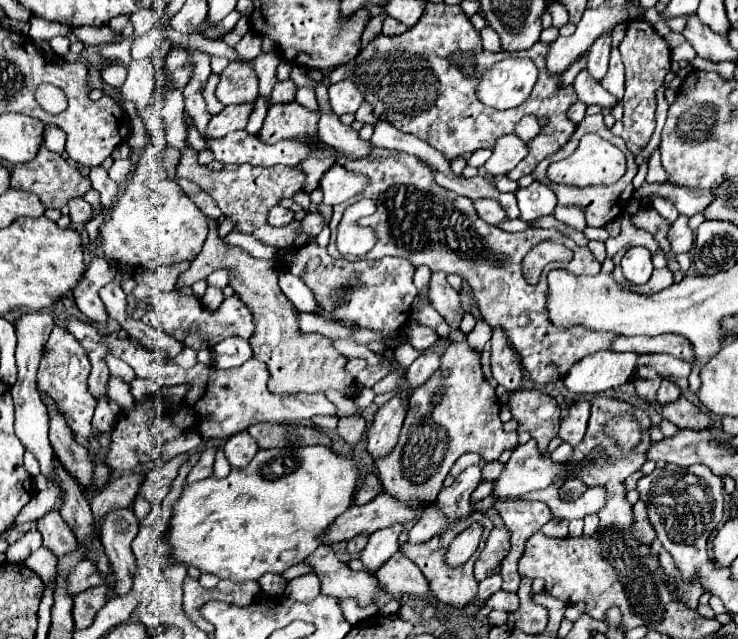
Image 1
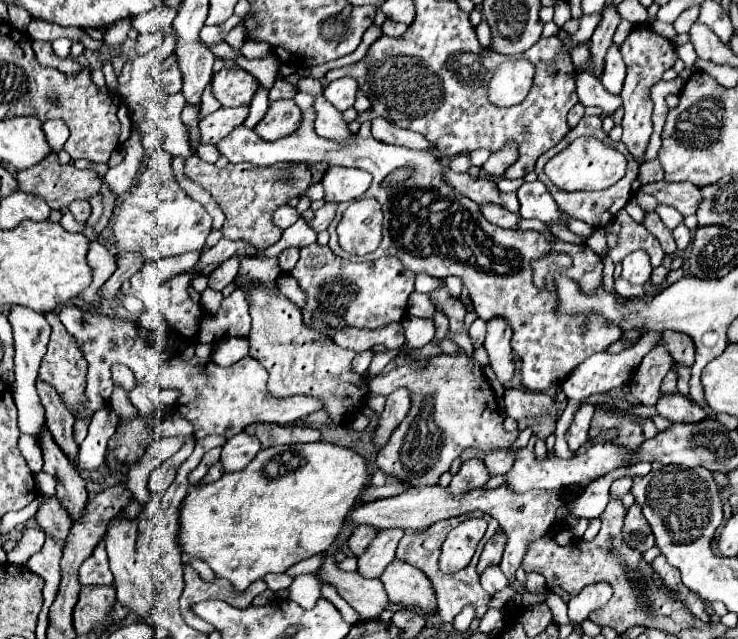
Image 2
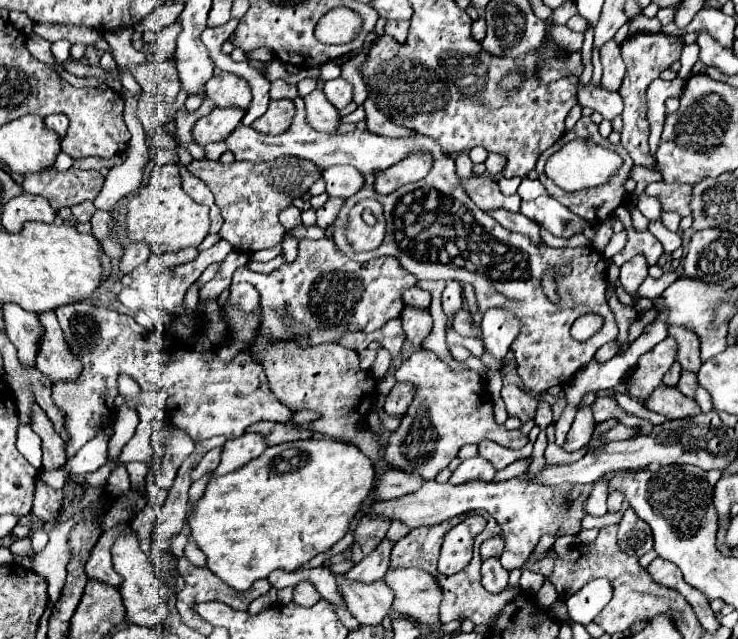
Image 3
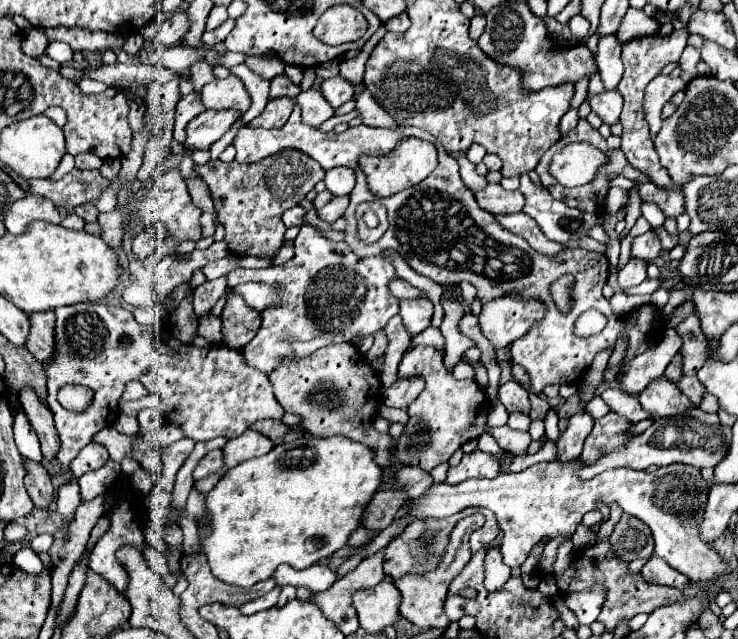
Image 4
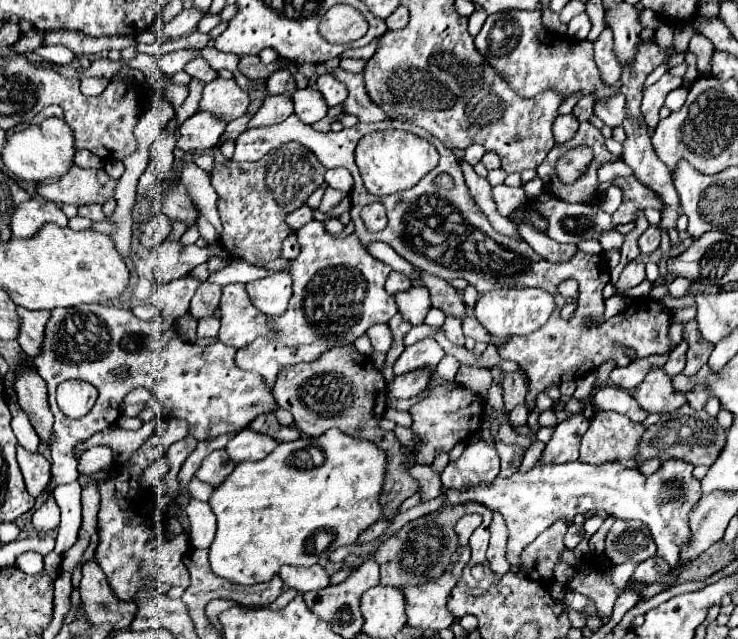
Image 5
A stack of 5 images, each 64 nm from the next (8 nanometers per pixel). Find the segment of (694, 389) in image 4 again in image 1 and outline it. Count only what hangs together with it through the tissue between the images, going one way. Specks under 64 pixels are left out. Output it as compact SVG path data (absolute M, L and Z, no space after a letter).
M642 354L636 366L652 366L660 374L660 378L672 380L680 390L688 388L690 364L684 360L678 360L668 354Z

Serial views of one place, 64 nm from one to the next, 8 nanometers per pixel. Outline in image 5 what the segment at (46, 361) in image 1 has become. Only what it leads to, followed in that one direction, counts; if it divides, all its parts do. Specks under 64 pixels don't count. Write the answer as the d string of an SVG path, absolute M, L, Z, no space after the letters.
M18 308L18 314L22 318L18 344L24 348L28 356L34 358L40 354L40 344L44 340L44 328L50 312L30 312L26 308Z

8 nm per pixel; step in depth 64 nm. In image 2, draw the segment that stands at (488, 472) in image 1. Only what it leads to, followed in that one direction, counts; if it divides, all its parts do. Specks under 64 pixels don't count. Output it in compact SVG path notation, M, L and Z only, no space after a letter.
M507 449L494 450L490 455L486 455L484 463L489 470L490 475L496 476L499 474L506 474L514 464L518 450L520 449L515 451Z

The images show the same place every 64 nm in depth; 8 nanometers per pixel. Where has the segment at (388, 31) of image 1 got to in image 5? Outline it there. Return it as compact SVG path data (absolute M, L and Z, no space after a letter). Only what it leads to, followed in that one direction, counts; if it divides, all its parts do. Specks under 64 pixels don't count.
M400 6L394 14L390 14L390 16L386 18L388 30L400 30L400 28L404 28L406 24L408 24L408 10L406 10L404 6Z

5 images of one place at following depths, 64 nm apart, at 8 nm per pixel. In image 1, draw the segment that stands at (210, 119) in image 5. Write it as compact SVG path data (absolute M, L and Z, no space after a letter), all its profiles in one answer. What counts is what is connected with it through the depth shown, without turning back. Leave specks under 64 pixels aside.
M236 104L236 106L226 106L220 114L212 116L208 124L208 136L210 138L224 138L228 132L234 130L244 130L248 124L248 118L254 110L254 104Z

